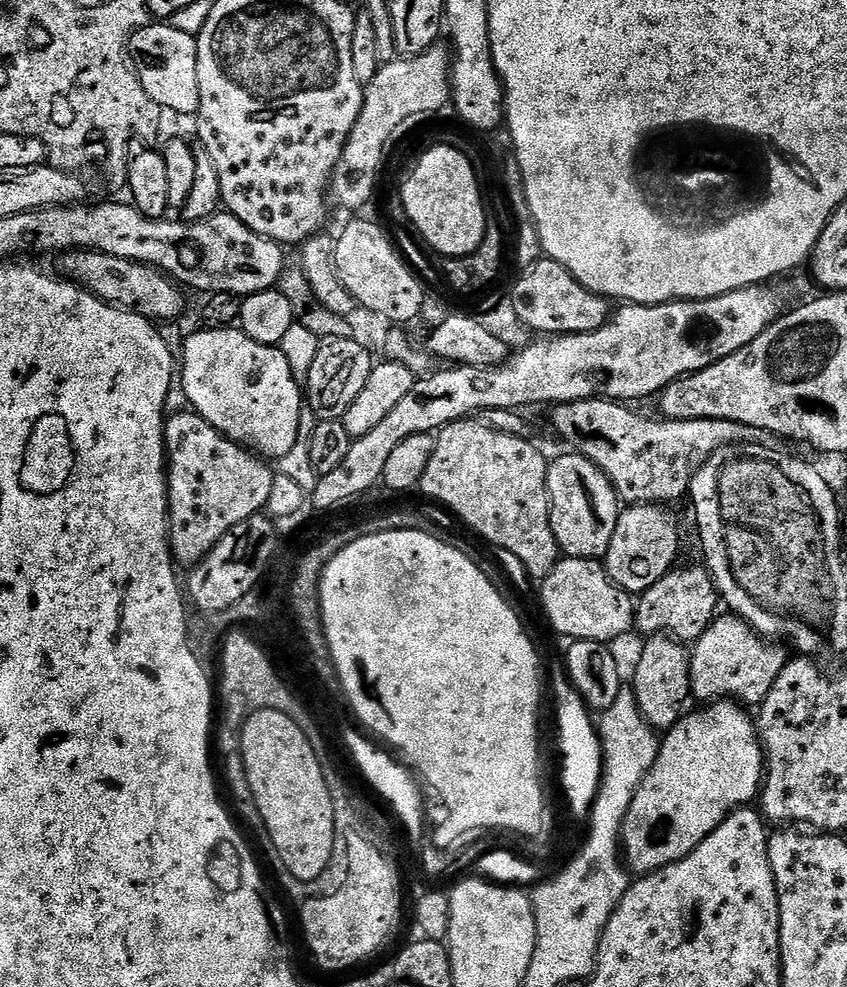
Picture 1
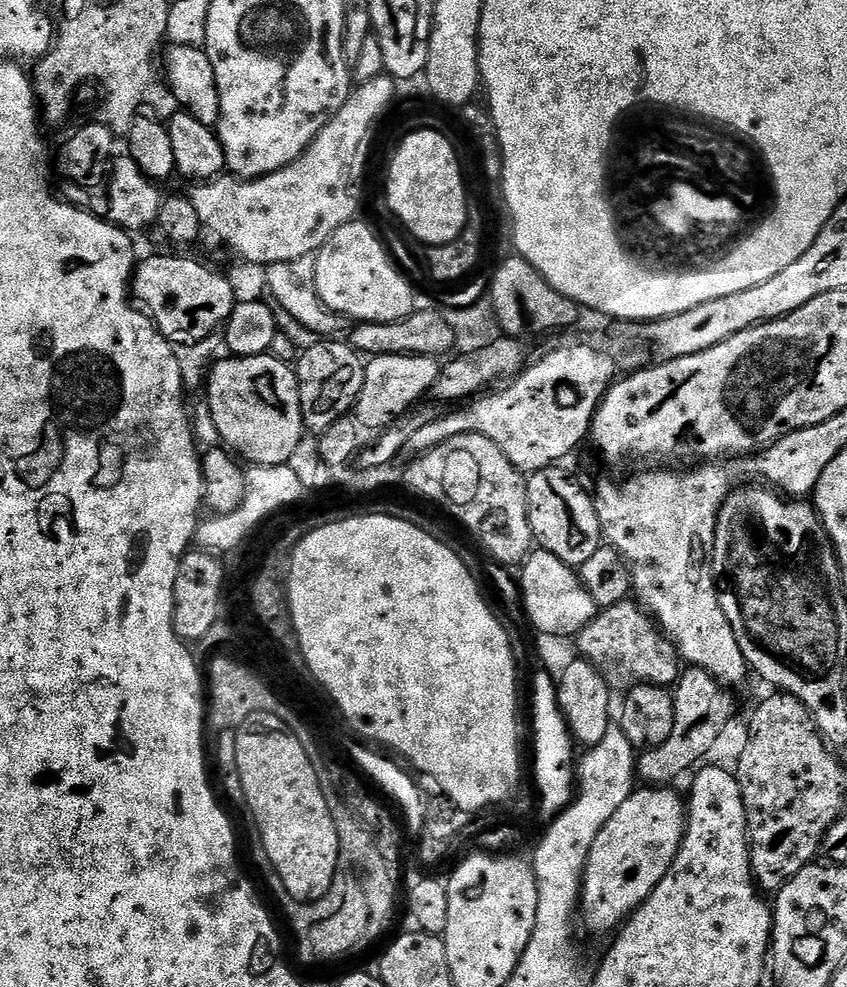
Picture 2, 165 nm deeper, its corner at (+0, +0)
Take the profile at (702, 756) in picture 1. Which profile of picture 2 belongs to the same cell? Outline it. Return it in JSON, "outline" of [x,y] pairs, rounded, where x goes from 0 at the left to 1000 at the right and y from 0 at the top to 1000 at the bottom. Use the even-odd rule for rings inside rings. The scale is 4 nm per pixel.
{"outline":[[[760,796],[747,801],[725,829],[711,837],[701,857],[697,857],[689,878],[689,895],[685,905],[684,923],[687,936],[704,948],[726,945],[767,910],[782,890],[798,872],[803,854],[808,852],[810,815],[789,796]]]}

